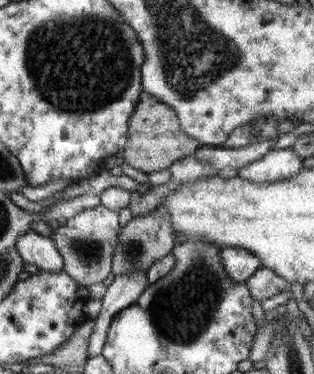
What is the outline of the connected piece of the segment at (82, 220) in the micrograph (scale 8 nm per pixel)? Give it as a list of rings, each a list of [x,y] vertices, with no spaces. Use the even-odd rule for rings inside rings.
[[[102,204],[92,206],[67,219],[66,225],[52,232],[51,238],[64,260],[63,270],[80,285],[89,287],[94,283],[102,283],[113,270],[112,256],[123,228],[118,214],[119,212],[112,211]]]

